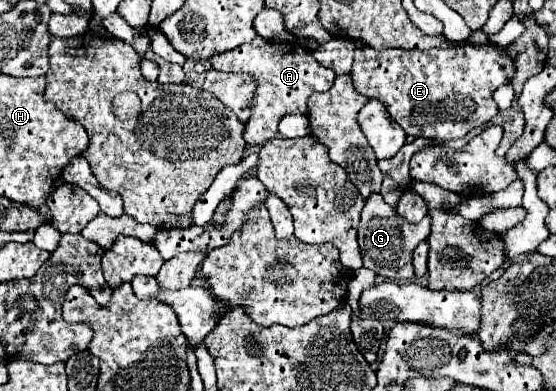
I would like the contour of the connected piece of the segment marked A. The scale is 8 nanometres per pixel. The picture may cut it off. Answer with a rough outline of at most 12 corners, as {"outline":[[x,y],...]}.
{"outline":[[256,37],[212,57],[216,71],[258,81],[248,145],[264,145],[284,115],[306,113],[336,73],[298,43]]}

